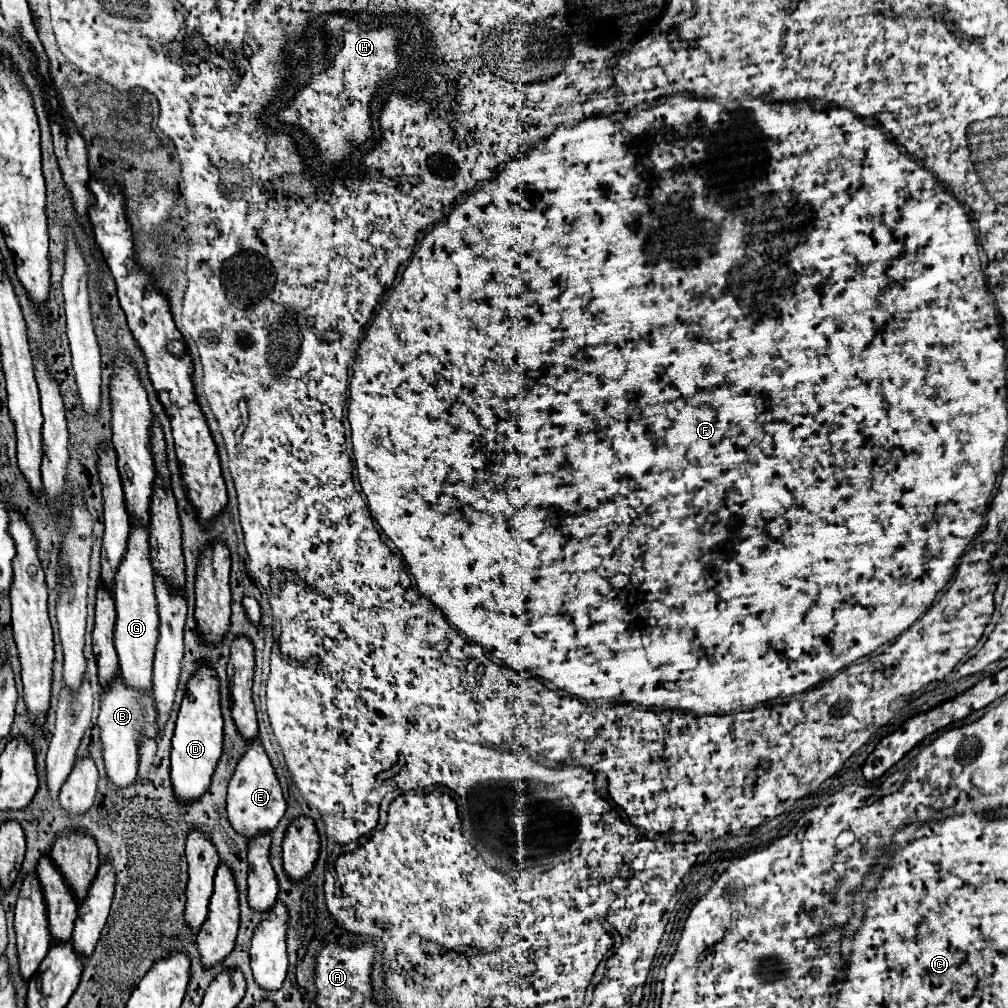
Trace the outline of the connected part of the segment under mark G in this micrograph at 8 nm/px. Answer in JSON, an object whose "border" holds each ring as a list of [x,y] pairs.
{"border":[[[130,531],[126,555],[114,575],[114,601],[116,601],[116,631],[114,645],[120,659],[122,677],[128,687],[138,691],[152,689],[152,661],[158,639],[158,607],[154,595],[154,569],[150,563],[148,531]]]}

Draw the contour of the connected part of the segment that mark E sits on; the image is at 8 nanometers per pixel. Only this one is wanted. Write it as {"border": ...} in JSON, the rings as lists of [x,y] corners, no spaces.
{"border":[[[252,739],[248,743],[246,753],[240,757],[228,785],[228,819],[240,835],[254,837],[262,831],[272,831],[278,825],[278,821],[284,817],[284,811],[286,811],[286,801],[282,795],[282,787],[276,779],[274,767],[260,741]]]}

